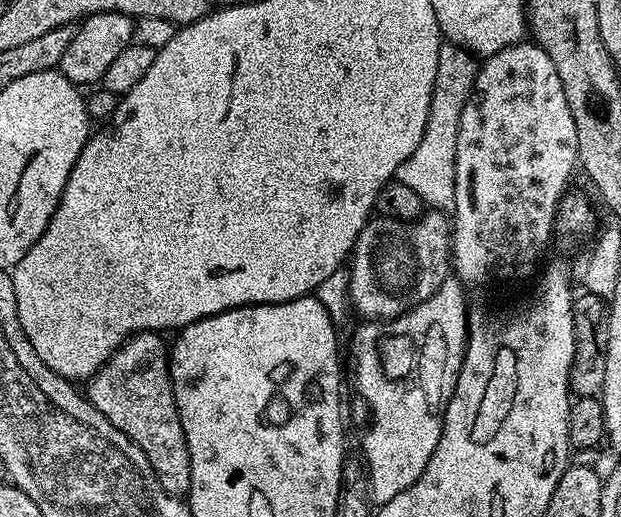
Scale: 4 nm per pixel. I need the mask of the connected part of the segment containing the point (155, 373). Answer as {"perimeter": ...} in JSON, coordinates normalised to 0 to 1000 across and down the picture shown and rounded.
{"perimeter":[[[224,642],[221,650],[211,650],[200,669],[159,712],[140,745],[138,758],[148,783],[232,872],[254,932],[261,932],[264,946],[277,959],[295,961],[306,940],[306,878],[280,770],[277,725],[271,720],[274,673],[267,658],[264,665],[264,656],[266,652],[254,642]]]}

